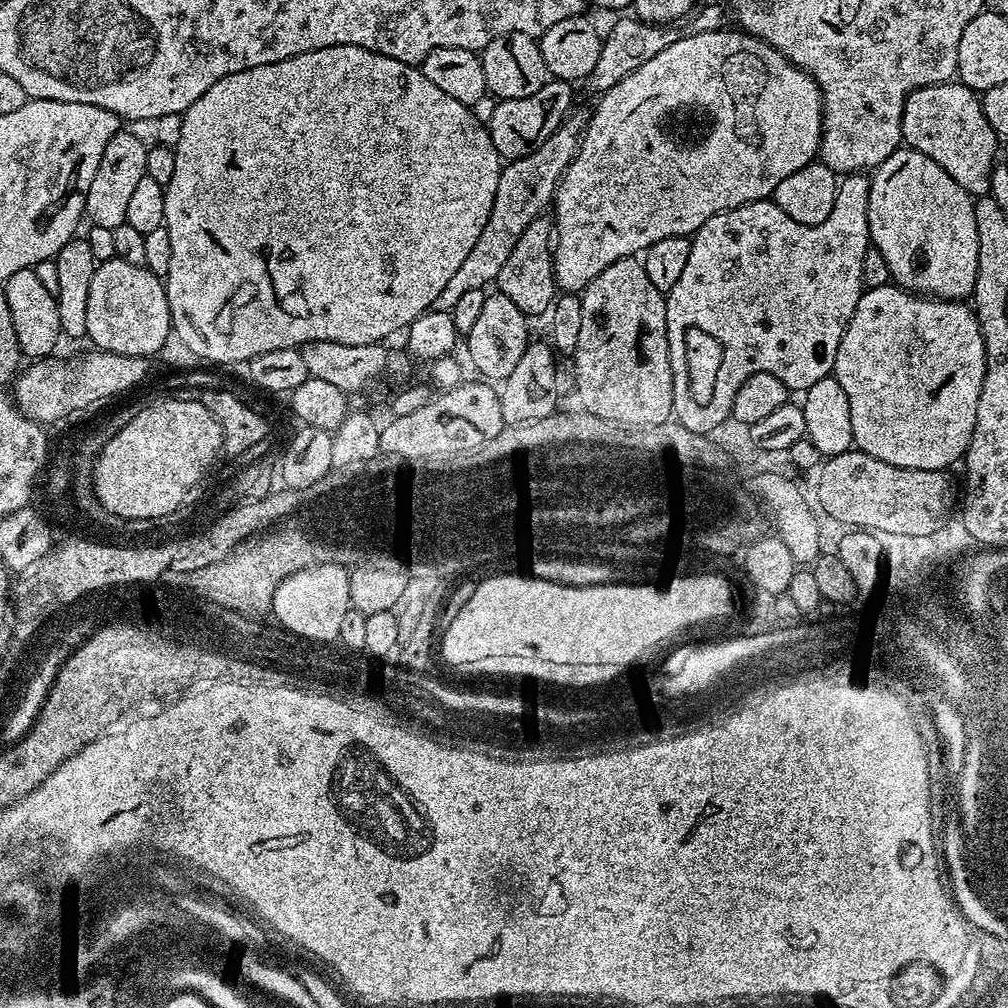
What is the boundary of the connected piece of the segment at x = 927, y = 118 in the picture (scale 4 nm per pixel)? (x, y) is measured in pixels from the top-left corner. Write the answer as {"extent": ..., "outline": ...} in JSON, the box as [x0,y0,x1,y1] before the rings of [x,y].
{"extent":[902,82,998,198],"outline":[[[949,82],[915,88],[904,103],[902,134],[907,147],[938,162],[973,197],[979,198],[991,189],[998,137],[990,122],[986,122],[986,114],[982,114],[980,96],[964,84]]]}

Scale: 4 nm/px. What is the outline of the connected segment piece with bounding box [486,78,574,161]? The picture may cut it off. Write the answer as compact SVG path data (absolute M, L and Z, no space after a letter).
M552 78L538 90L538 94L530 94L530 98L496 100L494 114L490 114L486 127L500 157L509 161L528 156L538 150L546 138L554 135L573 111L572 88L569 81Z

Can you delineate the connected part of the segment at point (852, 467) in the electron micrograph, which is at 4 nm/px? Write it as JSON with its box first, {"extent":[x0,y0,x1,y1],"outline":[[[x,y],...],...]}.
{"extent":[816,448,954,540],"outline":[[[851,448],[827,457],[819,469],[816,500],[823,512],[843,527],[900,538],[928,540],[948,525],[954,506],[954,488],[945,471],[920,471],[890,466]]]}

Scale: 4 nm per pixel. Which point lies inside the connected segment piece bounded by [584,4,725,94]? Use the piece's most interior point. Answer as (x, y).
(630, 42)

